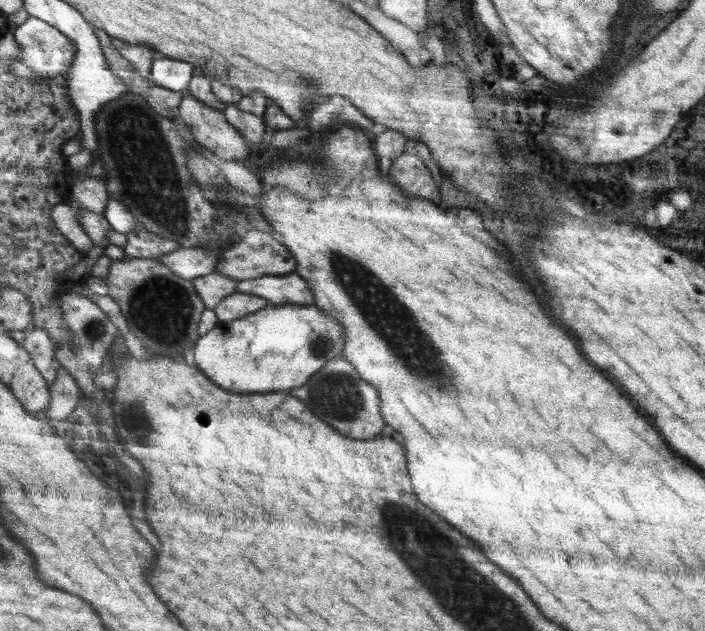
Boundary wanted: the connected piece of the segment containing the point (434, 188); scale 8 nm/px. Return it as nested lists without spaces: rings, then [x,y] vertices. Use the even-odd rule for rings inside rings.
[[[404,153],[396,157],[390,165],[389,175],[406,195],[430,200],[436,205],[441,202],[440,188],[418,156]]]

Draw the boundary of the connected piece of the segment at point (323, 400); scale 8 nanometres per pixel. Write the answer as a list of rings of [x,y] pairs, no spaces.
[[[334,357],[320,371],[314,373],[304,385],[288,390],[301,400],[314,416],[334,427],[340,434],[356,440],[374,439],[383,436],[386,425],[380,414],[378,390],[360,378],[356,368],[344,357]]]

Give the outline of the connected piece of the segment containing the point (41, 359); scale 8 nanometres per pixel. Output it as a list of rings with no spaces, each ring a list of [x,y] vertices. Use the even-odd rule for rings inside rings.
[[[28,327],[25,330],[12,330],[11,335],[30,353],[36,368],[44,375],[44,380],[51,385],[56,379],[56,363],[52,360],[54,342],[48,331],[40,327]]]

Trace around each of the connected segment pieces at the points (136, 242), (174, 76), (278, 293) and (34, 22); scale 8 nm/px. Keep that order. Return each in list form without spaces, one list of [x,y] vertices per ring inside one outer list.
[[[142,227],[132,231],[132,233],[125,234],[125,236],[127,237],[127,243],[126,246],[122,247],[122,250],[128,258],[154,259],[179,248],[178,242],[160,238],[160,236],[148,232]]]
[[[157,56],[149,75],[151,85],[158,85],[173,91],[185,91],[190,84],[194,66],[181,60]]]
[[[295,273],[289,275],[268,274],[236,283],[236,293],[254,294],[269,300],[271,306],[314,305],[316,298],[307,288],[304,278]]]
[[[29,16],[23,24],[15,26],[12,33],[14,42],[20,48],[20,64],[28,66],[36,74],[42,77],[53,78],[58,74],[62,75],[70,68],[72,59],[76,55],[74,42],[68,36],[64,36],[60,30],[44,22],[44,20],[35,16]]]

